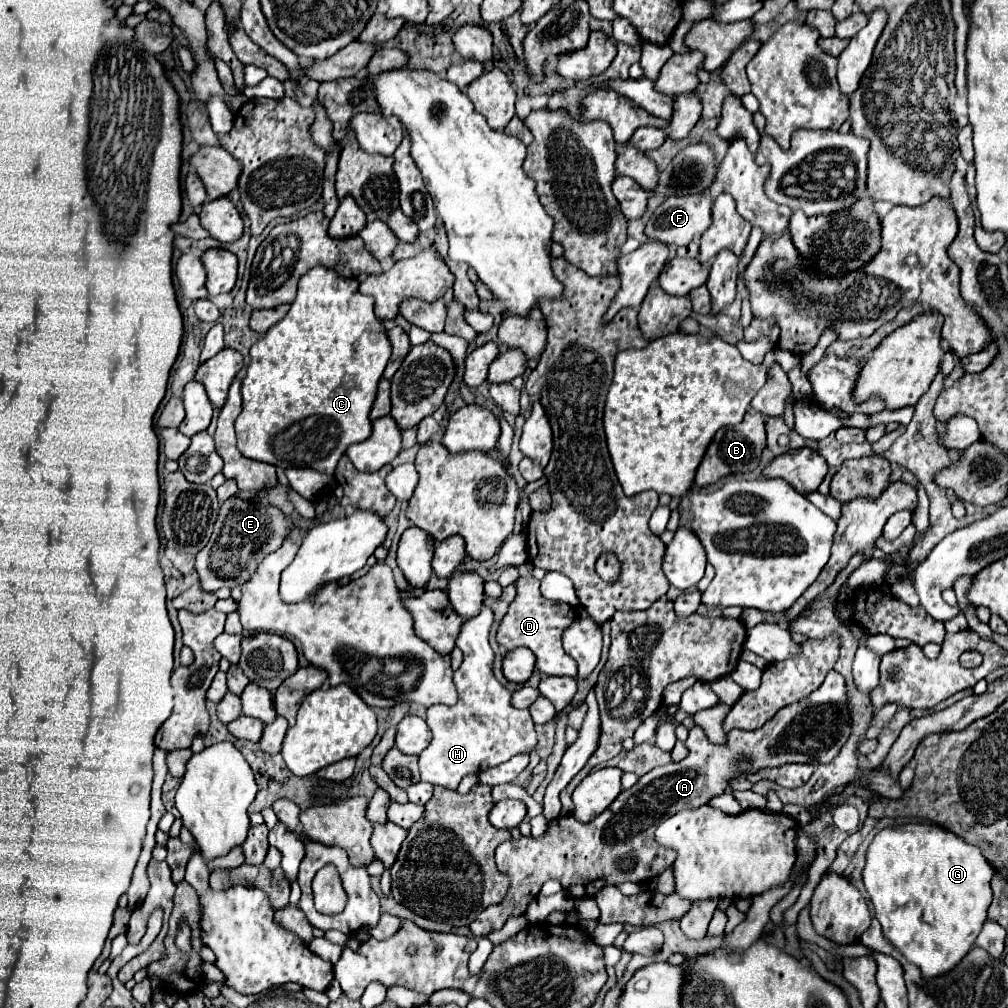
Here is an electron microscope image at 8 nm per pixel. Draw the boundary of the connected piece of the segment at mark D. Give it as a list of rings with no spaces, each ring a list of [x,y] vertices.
[[[520,577],[516,581],[516,597],[504,615],[500,629],[498,629],[498,643],[504,645],[508,651],[516,647],[528,647],[536,655],[536,669],[542,675],[568,675],[576,677],[576,661],[564,651],[562,635],[564,631],[576,621],[576,609],[568,603],[556,603],[542,597],[538,591],[538,579],[534,577]]]

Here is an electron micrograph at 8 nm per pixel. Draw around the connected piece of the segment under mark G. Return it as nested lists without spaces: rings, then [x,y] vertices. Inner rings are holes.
[[[908,823],[882,829],[866,853],[866,867],[862,873],[864,887],[874,905],[874,915],[882,923],[882,935],[908,963],[920,969],[924,979],[952,971],[974,947],[976,935],[980,933],[992,903],[992,875],[992,865],[976,845],[970,845],[952,831],[932,823]]]

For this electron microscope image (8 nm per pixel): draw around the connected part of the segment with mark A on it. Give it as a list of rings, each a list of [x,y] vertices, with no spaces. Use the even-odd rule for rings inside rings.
[[[834,669],[826,675],[824,683],[800,703],[782,707],[764,727],[756,731],[732,729],[726,733],[726,743],[712,743],[706,731],[696,725],[690,729],[686,741],[690,741],[690,755],[680,763],[668,763],[652,769],[640,777],[636,785],[622,791],[618,799],[592,823],[582,823],[574,815],[558,817],[550,821],[544,837],[520,837],[498,845],[496,865],[510,877],[510,891],[500,905],[490,905],[470,925],[474,935],[486,935],[504,927],[510,915],[524,913],[530,899],[534,899],[548,879],[560,879],[562,887],[570,891],[574,899],[584,895],[596,895],[606,885],[618,885],[622,881],[644,883],[654,879],[676,859],[674,851],[660,847],[654,841],[654,829],[660,815],[672,815],[680,809],[696,809],[706,805],[714,795],[720,795],[736,779],[746,779],[746,773],[756,773],[768,767],[780,767],[784,763],[830,763],[850,735],[850,715],[846,707],[846,683]],[[636,853],[636,869],[622,871],[618,859]]]

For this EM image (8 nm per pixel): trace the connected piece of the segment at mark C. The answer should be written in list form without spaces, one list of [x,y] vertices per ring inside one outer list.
[[[314,267],[312,271],[308,271],[300,283],[298,283],[298,295],[290,307],[290,311],[286,313],[286,317],[276,323],[258,343],[252,345],[250,349],[250,365],[246,369],[246,377],[242,379],[242,413],[236,419],[236,437],[238,437],[238,451],[248,457],[248,459],[256,459],[256,461],[264,461],[270,465],[278,465],[282,469],[290,467],[310,467],[314,471],[320,471],[328,477],[334,475],[334,469],[340,461],[340,457],[344,455],[344,451],[348,449],[348,445],[352,443],[362,443],[372,435],[372,421],[370,421],[370,409],[374,405],[376,399],[376,391],[378,391],[378,381],[382,379],[382,373],[386,369],[386,363],[390,359],[392,353],[392,343],[384,331],[382,321],[374,315],[374,299],[360,295],[358,293],[358,281],[356,279],[348,279],[338,275],[334,269],[328,267]]]

